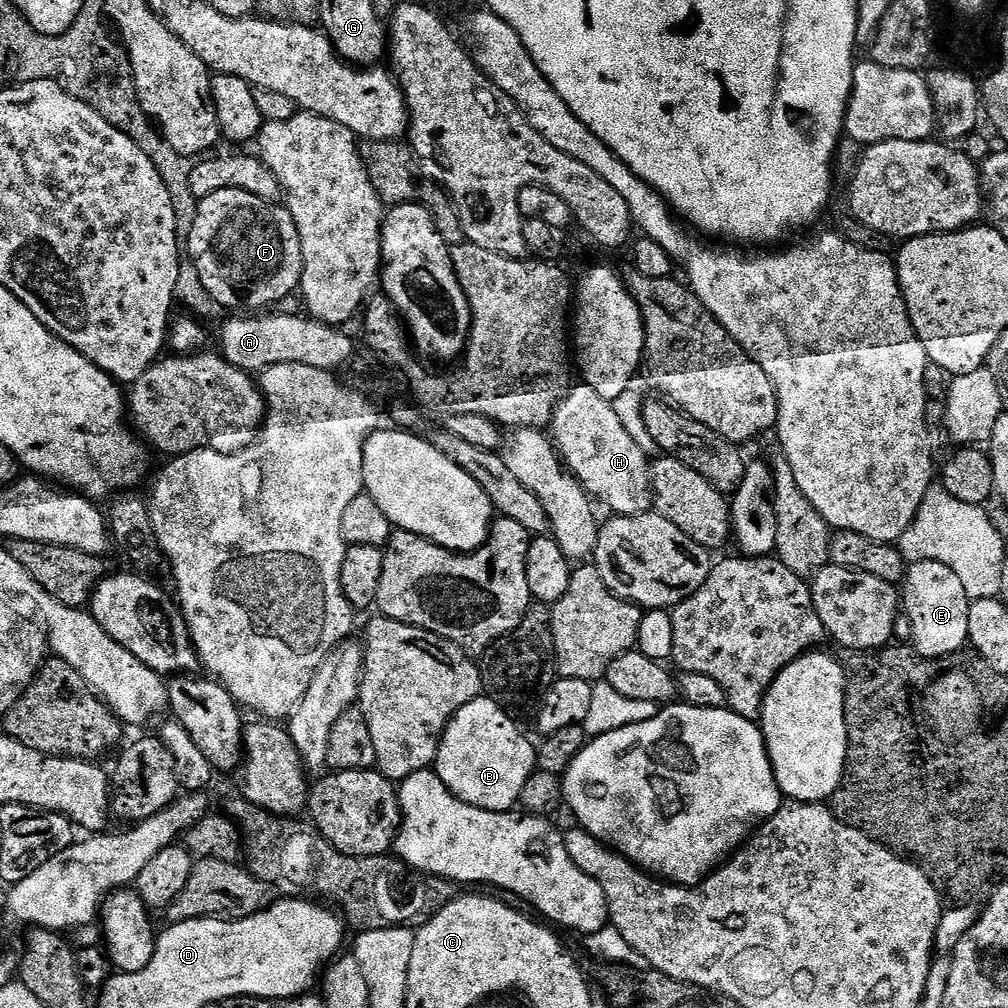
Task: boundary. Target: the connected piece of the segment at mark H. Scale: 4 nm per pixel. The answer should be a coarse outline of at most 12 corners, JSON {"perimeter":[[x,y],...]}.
{"perimeter":[[588,384],[569,387],[550,439],[593,501],[650,508],[650,456]]}

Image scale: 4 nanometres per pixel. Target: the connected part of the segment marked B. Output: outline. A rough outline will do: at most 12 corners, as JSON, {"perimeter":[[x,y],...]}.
{"perimeter":[[492,699],[448,721],[434,771],[491,812],[548,814],[557,773]]}

